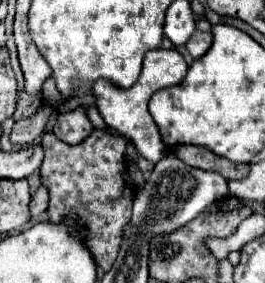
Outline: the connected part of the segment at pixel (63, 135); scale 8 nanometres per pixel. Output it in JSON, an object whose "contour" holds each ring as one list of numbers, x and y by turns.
{"contour":[[74,108,70,112,60,112,58,120,54,124,54,134,60,140,64,140,66,144,82,142,86,136,90,136,92,130,94,130,94,126,86,118,82,108]]}

